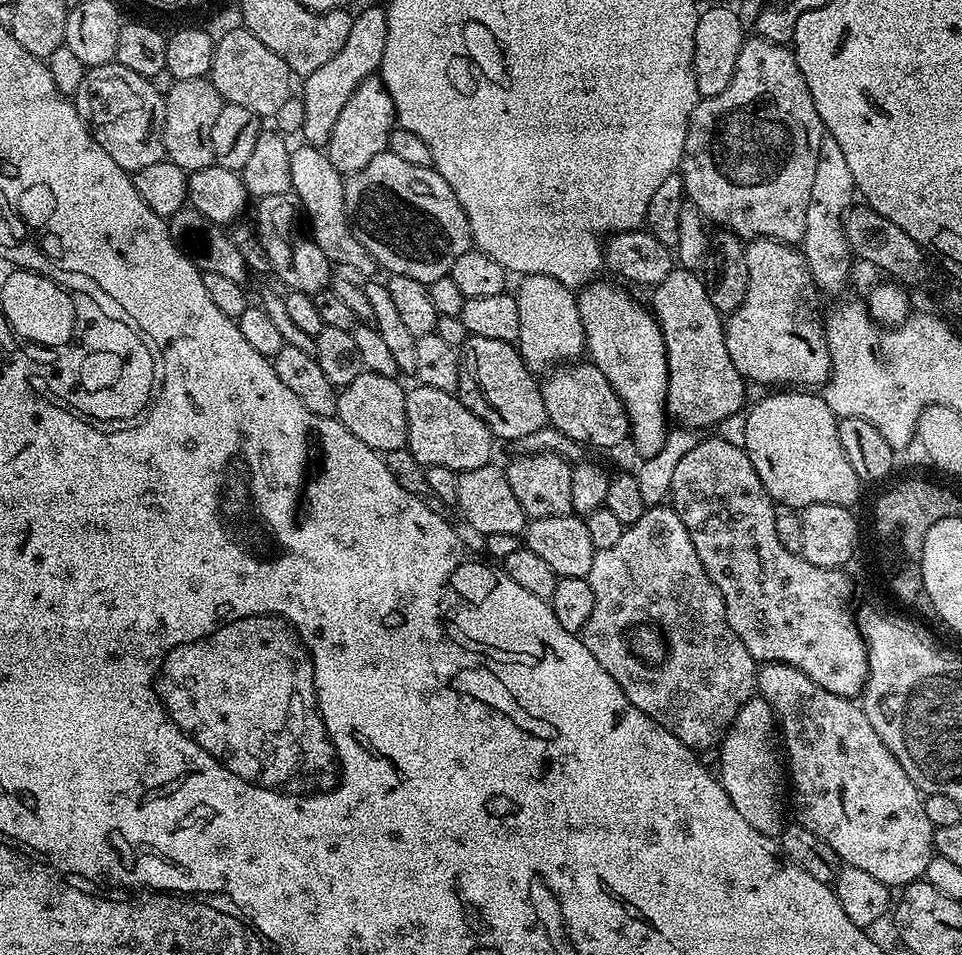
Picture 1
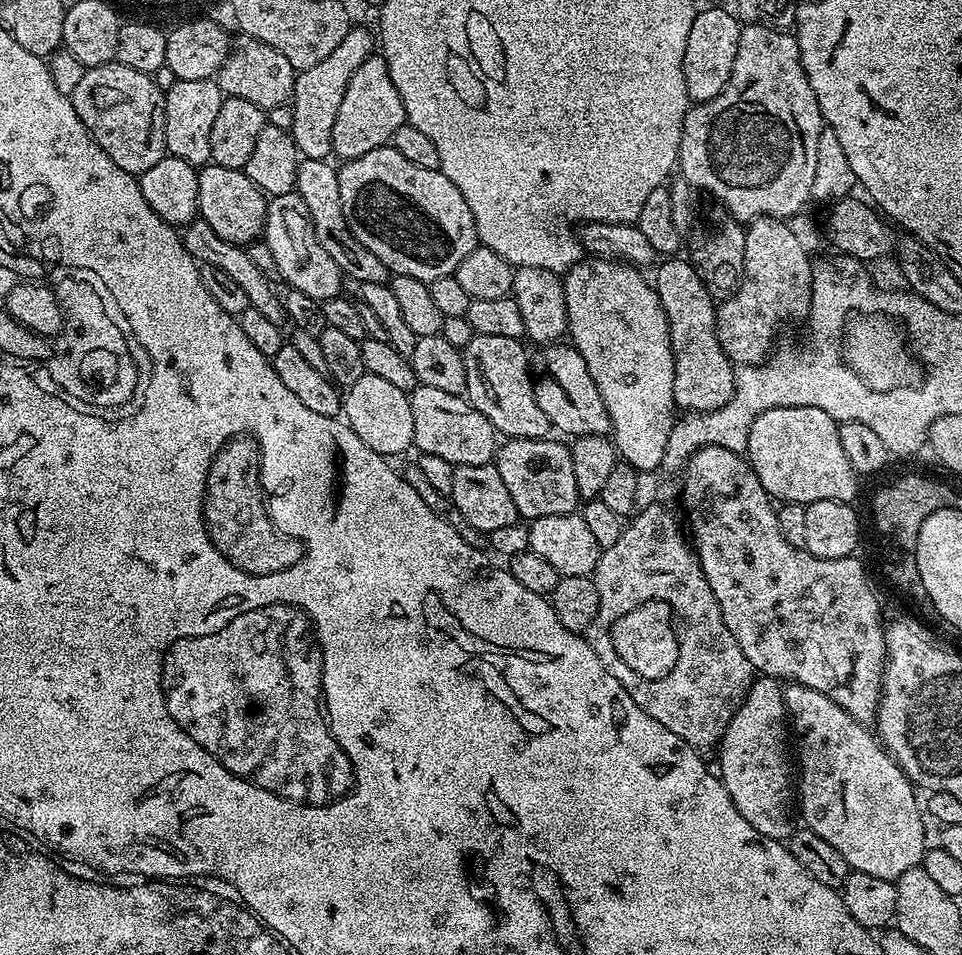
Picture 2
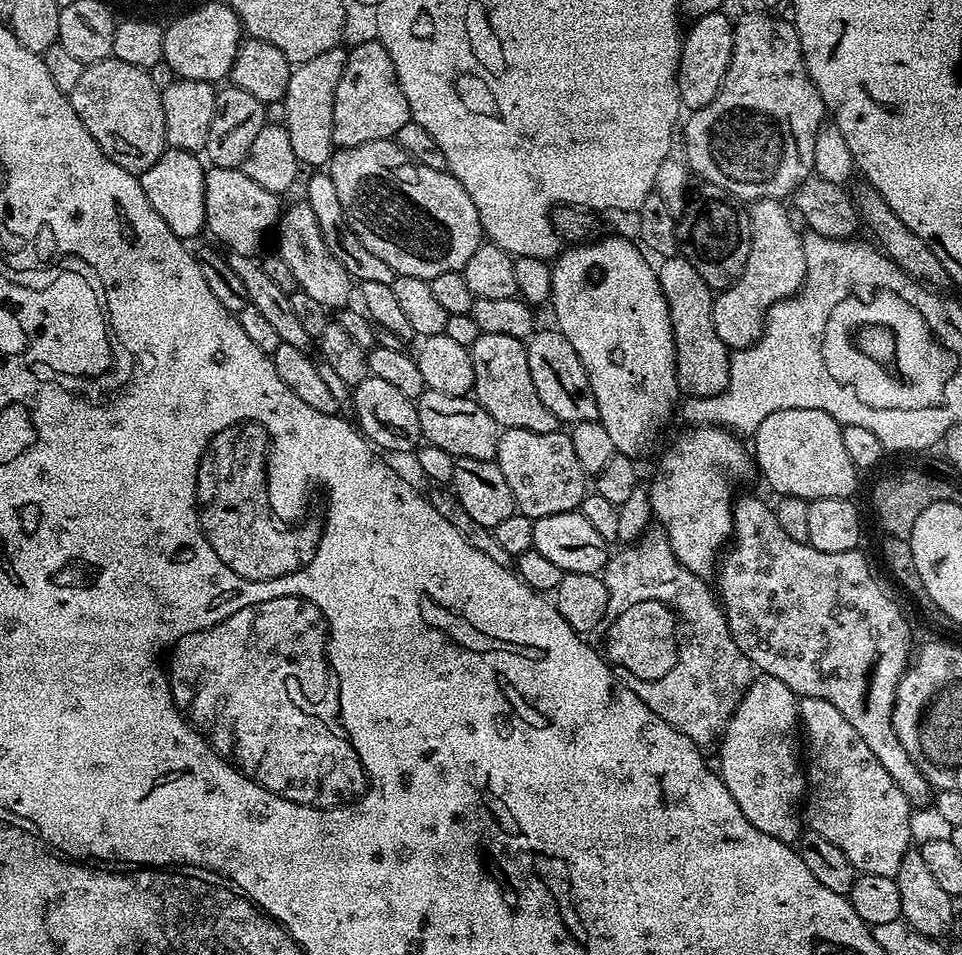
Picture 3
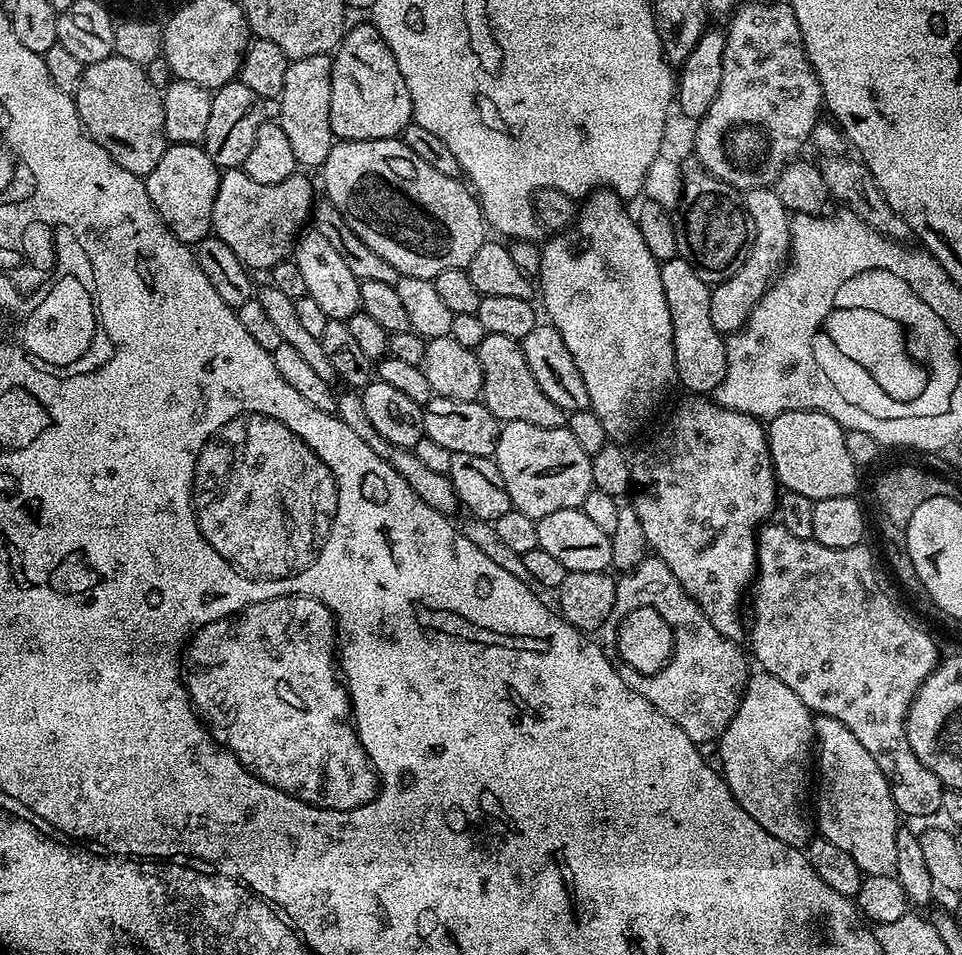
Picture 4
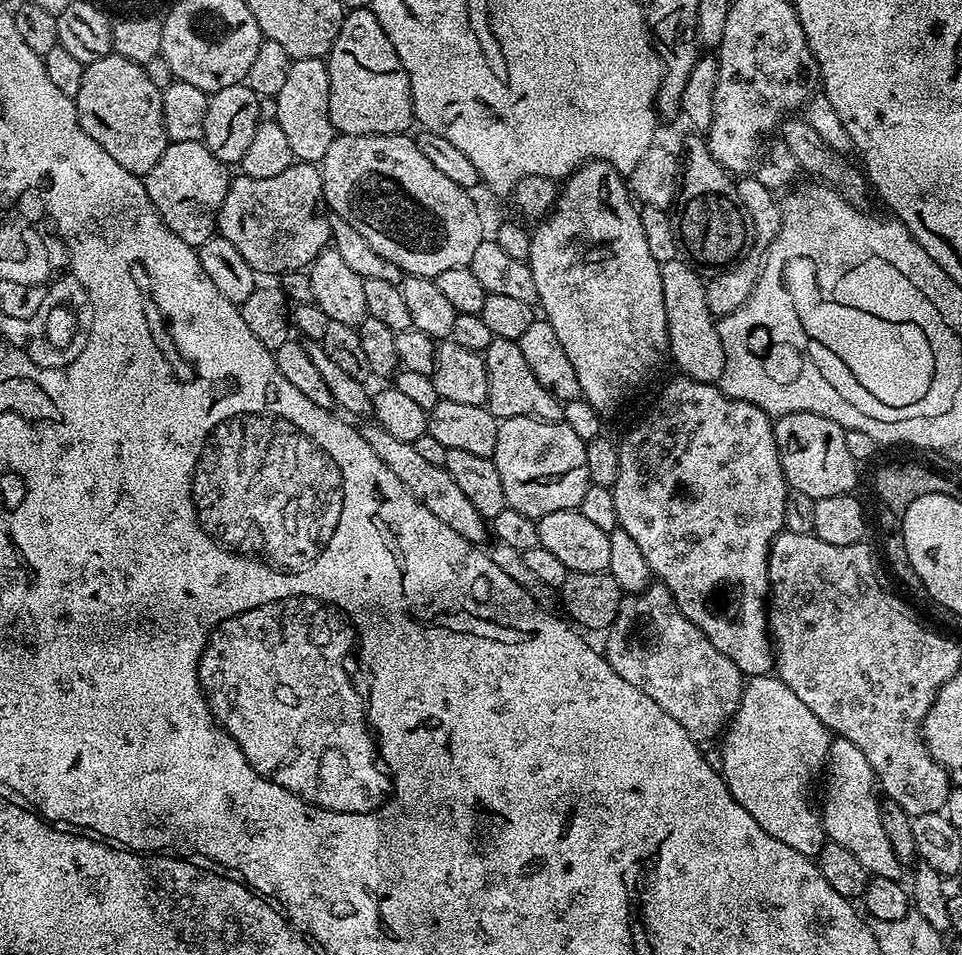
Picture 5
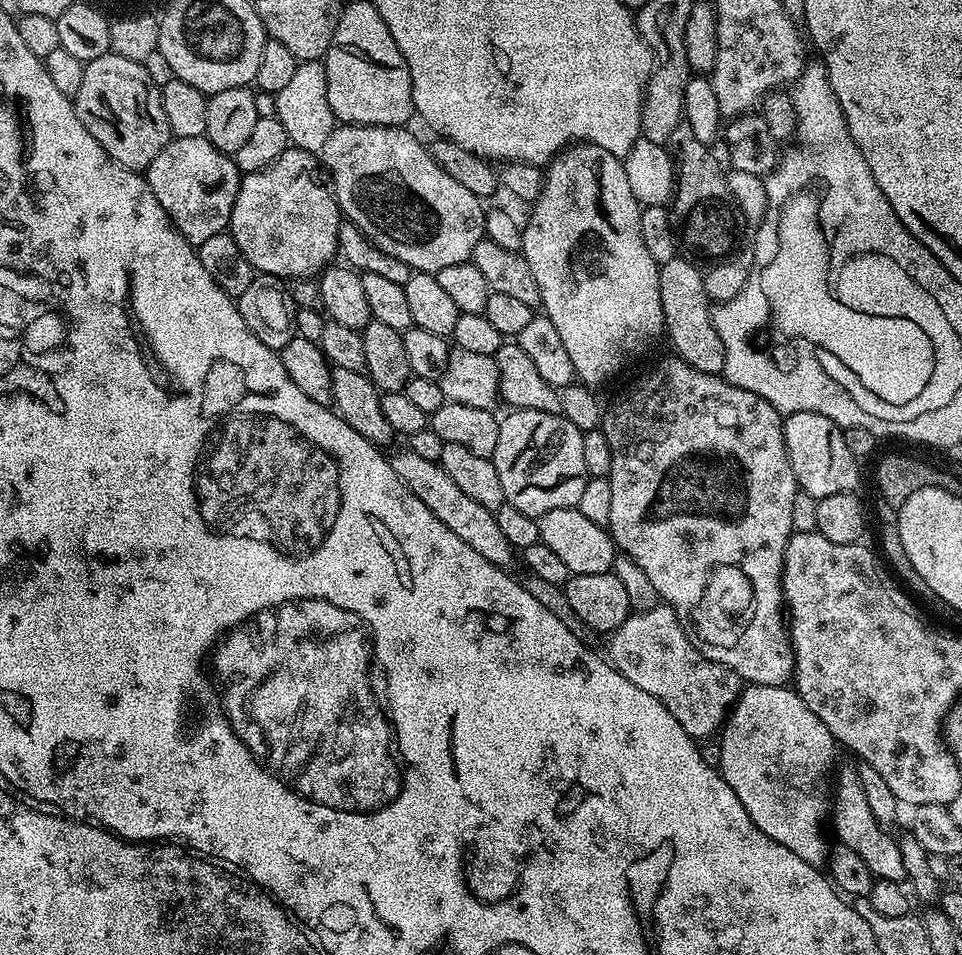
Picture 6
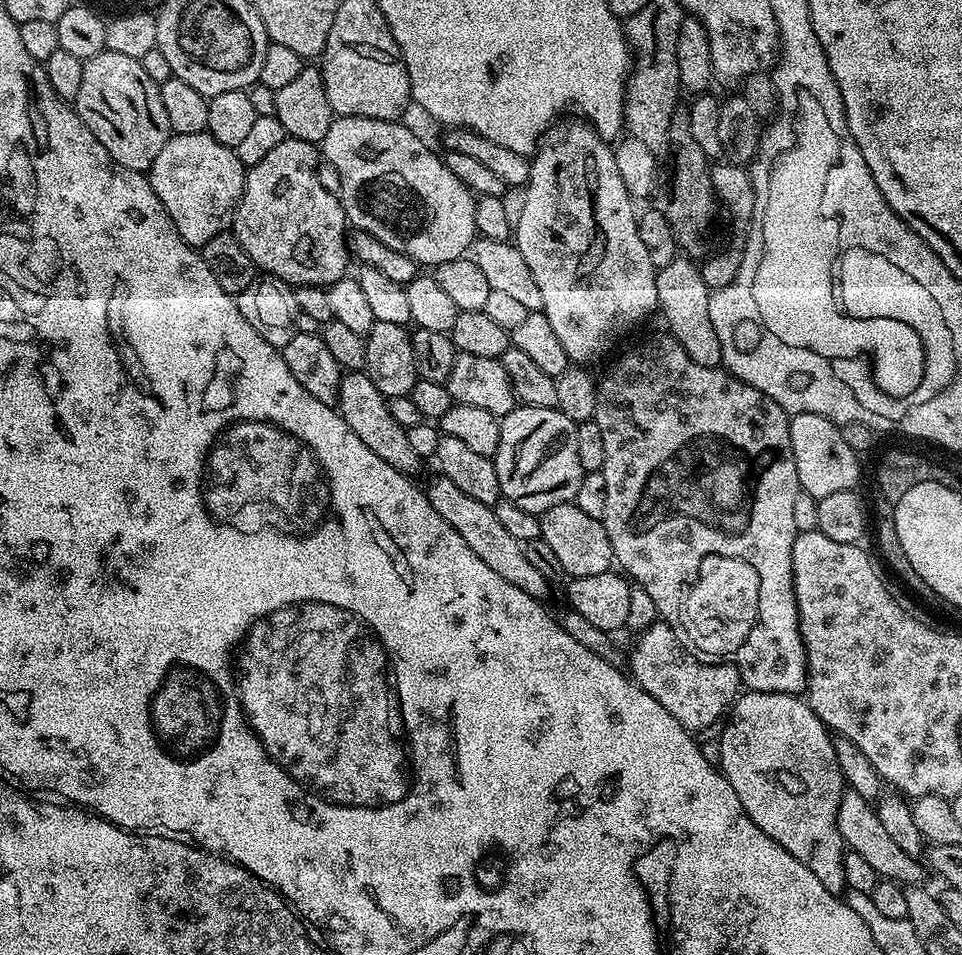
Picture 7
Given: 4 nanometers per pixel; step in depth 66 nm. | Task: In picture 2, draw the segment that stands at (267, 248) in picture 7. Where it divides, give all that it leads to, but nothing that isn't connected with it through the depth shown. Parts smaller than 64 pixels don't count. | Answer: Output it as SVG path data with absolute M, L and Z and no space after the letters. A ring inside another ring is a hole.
M209 162L197 171L196 177L198 178L199 219L205 220L214 229L214 234L218 234L218 238L226 238L226 242L241 246L247 246L261 239L264 230L266 197L258 186L254 186L254 182L250 182L250 178L244 171L238 168L218 166Z

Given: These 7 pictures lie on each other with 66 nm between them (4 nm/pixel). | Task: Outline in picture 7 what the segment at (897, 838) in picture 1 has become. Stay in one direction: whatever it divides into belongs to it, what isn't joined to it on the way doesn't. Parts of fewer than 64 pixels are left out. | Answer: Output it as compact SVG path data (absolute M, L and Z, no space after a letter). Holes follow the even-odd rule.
M845 791L838 806L836 821L847 851L859 854L867 864L874 866L877 877L893 880L895 884L901 886L920 886L925 883L923 881L925 865L923 863L920 865L921 861L917 857L906 854L906 850L902 850L902 846L896 845L894 838L890 838L890 834L886 834L873 801L862 798L862 794L857 792Z

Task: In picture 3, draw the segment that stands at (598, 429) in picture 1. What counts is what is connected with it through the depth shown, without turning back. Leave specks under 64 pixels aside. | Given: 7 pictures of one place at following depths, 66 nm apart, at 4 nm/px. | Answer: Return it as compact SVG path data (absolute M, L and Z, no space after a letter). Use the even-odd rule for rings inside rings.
M559 330L540 331L533 331L526 341L526 362L530 362L530 378L534 381L534 390L538 390L538 398L542 398L546 410L550 410L550 414L557 416L565 425L599 420L598 402L594 402L590 378L586 378L586 370L578 354L574 354L574 346L566 342L566 338Z

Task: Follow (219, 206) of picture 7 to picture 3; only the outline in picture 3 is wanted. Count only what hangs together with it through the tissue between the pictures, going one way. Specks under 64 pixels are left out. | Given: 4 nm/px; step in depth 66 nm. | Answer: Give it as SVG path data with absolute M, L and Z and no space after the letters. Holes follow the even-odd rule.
M165 147L164 153L146 171L139 173L142 190L146 190L146 198L150 198L150 206L162 214L162 222L174 230L178 239L185 242L191 241L191 236L196 236L205 231L204 215L206 206L206 186L204 185L205 165L200 165L201 157L194 152Z

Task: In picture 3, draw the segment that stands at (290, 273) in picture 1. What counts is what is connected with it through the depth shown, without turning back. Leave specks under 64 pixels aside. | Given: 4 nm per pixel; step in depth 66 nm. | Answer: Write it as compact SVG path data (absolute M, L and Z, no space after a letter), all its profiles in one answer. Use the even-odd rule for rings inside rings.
M300 198L292 205L287 205L282 219L278 224L280 232L280 248L278 255L294 270L296 287L301 292L310 294L310 298L315 298L322 302L322 306L329 310L343 310L349 307L351 298L354 296L354 281L352 276L334 254L330 254L330 246L322 238L318 230L318 218L314 218L314 210L310 210L307 199Z

